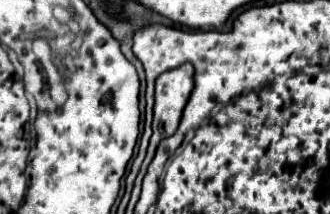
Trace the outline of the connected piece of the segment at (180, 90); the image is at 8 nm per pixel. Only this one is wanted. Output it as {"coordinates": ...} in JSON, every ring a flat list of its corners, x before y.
{"coordinates":[[184,63,172,71,162,73,156,79,156,103,154,103,154,121,152,121,152,139,148,151,152,153,160,139,174,135,178,129,182,111,194,89,194,67]]}

